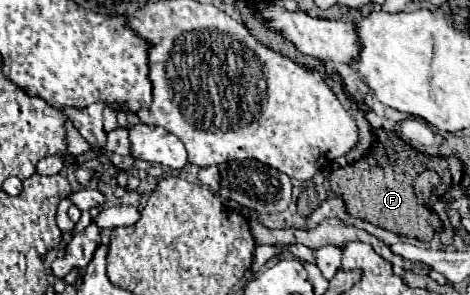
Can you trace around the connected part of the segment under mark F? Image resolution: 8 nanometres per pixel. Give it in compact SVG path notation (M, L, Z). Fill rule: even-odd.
M374 130L374 136L376 136L374 144L368 148L368 152L360 160L344 168L344 176L330 176L330 186L332 186L330 192L340 194L344 198L348 214L368 220L400 236L430 242L443 222L437 214L432 212L432 206L424 206L416 198L414 178L420 174L420 154L416 152L416 160L414 160L414 148L398 140L396 136L394 140L390 140L386 130L378 130L378 132ZM382 140L390 142L390 148L394 148L394 156L388 158L386 148L380 144ZM398 158L404 158L404 160L398 160Z

